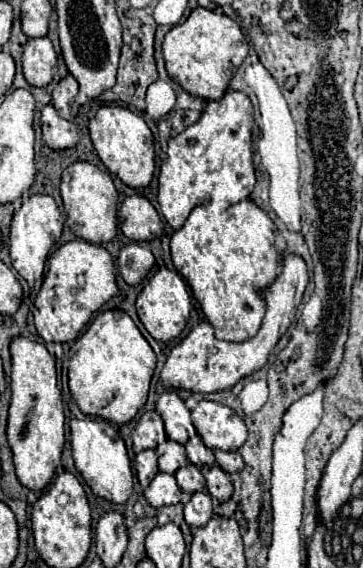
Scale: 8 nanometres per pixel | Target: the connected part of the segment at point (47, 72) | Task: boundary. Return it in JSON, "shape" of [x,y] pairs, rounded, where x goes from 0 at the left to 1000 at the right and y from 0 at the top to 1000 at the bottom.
{"shape":[[[135,65],[80,69],[63,93],[63,132],[80,150],[124,153],[157,129],[157,97]]]}

